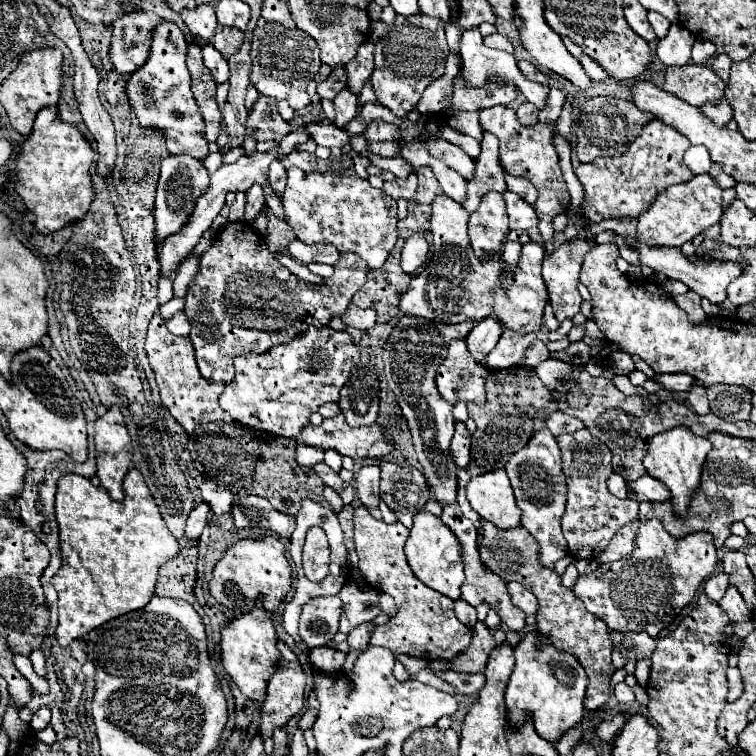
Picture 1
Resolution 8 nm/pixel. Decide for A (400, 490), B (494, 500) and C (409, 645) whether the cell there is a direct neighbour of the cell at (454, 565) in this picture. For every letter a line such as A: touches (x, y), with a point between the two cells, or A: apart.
A: touches (413, 517)
B: apart
C: touches (415, 574)

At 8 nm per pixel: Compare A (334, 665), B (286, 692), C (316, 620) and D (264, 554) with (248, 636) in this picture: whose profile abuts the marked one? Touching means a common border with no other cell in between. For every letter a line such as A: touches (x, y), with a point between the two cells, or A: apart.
A: apart
B: touches (274, 672)
C: apart
D: touches (245, 612)

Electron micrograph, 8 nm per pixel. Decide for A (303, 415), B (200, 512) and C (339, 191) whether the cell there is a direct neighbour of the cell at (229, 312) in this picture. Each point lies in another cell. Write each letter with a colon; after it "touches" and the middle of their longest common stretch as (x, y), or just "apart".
A: touches (269, 349)
B: apart
C: touches (360, 258)

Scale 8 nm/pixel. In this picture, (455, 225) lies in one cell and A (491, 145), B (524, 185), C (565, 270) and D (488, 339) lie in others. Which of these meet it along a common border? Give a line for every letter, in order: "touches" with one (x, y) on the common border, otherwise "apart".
A: touches (464, 209)
B: apart
C: touches (543, 278)
D: touches (495, 316)

